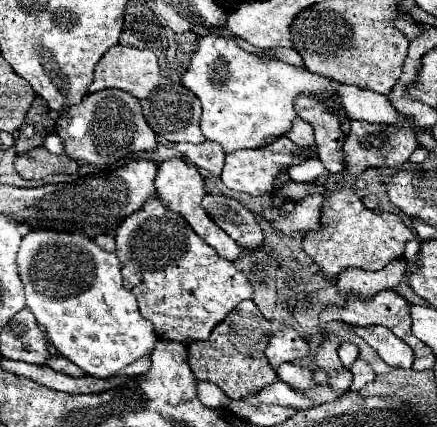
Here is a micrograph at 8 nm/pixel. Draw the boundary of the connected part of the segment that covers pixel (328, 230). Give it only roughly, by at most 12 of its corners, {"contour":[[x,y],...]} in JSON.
{"contour":[[338,181],[302,239],[324,277],[384,269],[416,239]]}

